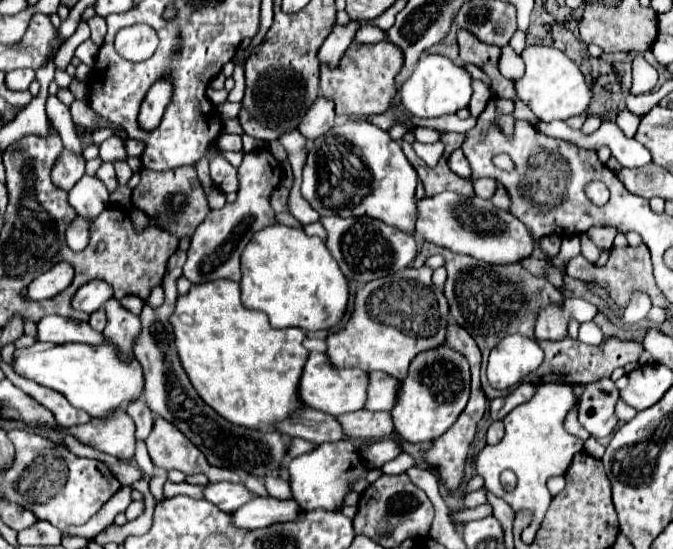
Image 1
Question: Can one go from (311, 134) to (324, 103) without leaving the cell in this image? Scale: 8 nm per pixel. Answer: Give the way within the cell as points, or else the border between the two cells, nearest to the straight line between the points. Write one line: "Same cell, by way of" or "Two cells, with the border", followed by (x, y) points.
Same cell, by way of (319, 119)

